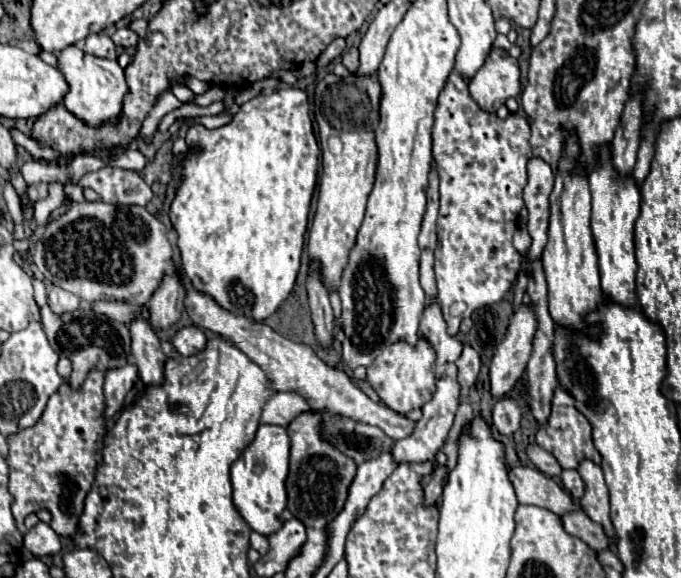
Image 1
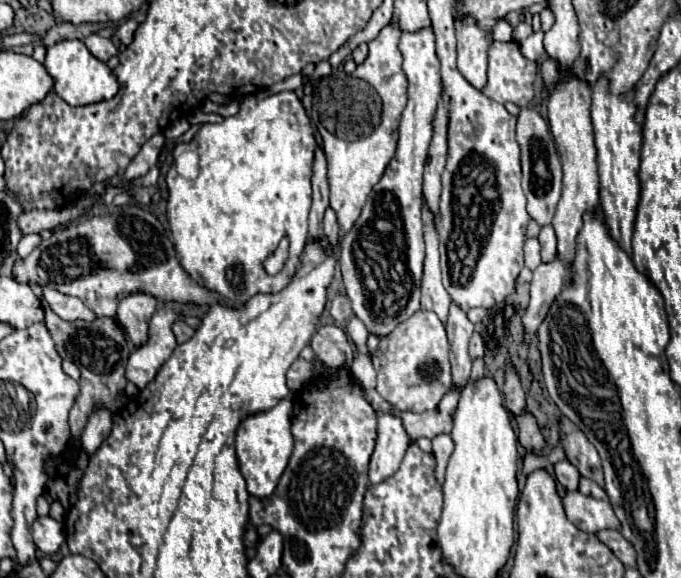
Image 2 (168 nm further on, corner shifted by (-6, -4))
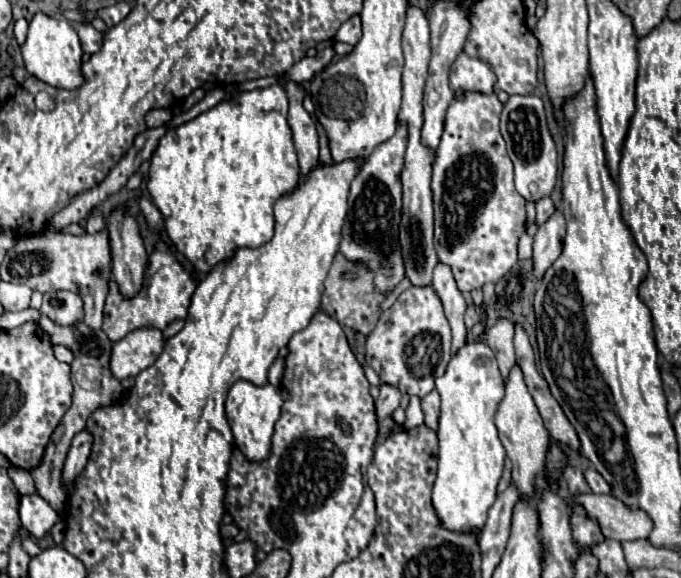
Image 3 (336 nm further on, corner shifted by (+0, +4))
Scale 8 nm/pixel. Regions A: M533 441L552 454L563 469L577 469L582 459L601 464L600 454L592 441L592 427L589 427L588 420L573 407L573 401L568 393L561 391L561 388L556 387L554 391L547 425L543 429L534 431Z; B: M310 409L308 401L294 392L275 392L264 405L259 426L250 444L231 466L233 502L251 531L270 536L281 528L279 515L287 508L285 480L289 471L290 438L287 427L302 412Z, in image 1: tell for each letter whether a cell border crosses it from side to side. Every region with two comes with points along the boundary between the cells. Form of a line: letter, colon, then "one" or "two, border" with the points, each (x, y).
A: one
B: two, border (259, 423), (273, 423), (286, 427)

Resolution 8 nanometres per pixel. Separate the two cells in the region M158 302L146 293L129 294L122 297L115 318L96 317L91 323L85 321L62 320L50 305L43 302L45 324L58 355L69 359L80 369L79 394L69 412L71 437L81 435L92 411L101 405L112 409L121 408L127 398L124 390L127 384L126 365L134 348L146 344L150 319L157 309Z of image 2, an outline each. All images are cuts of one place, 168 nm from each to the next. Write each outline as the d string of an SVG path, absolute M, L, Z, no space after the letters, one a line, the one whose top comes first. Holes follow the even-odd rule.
M146 293L129 294L120 300L115 319L133 348L146 344L150 319L157 305L157 300Z
M43 302L45 311L45 324L58 355L62 359L69 359L76 363L80 369L79 394L75 398L74 405L69 412L69 427L71 437L81 435L86 427L92 411L101 405L112 409L121 408L125 405L127 398L124 390L127 384L126 365L133 346L129 343L124 329L122 329L115 318L96 317L91 323L85 321L62 320L50 305Z

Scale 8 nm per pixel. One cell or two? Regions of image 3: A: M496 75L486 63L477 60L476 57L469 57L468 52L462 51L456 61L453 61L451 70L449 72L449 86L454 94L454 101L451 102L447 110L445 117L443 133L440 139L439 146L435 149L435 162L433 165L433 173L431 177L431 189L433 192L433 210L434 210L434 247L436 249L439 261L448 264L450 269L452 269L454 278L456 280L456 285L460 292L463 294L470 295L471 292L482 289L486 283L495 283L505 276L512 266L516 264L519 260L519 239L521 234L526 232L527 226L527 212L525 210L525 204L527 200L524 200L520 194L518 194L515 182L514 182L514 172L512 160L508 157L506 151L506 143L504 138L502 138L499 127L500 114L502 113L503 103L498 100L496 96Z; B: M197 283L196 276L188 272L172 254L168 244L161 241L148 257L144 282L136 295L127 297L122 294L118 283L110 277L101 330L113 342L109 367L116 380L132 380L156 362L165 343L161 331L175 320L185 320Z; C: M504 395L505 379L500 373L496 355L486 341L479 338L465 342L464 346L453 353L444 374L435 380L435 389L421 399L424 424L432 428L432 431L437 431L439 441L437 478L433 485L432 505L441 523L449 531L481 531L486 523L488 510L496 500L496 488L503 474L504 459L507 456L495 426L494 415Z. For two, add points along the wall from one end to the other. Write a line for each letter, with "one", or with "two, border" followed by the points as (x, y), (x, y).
A: two, border (495, 92), (479, 93), (467, 91), (459, 99), (454, 99)
B: two, border (161, 330), (153, 327), (141, 327), (130, 331), (113, 343)
C: two, border (434, 389), (438, 392), (440, 398), (437, 430)

